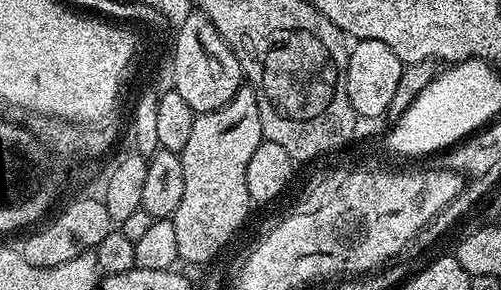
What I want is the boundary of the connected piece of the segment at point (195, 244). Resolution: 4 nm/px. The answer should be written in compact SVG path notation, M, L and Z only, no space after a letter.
M248 86L238 88L233 98L224 106L195 115L192 130L188 133L188 142L180 153L184 162L184 198L180 198L180 206L176 206L172 217L176 226L179 261L209 265L214 260L213 256L237 234L238 227L245 222L246 215L252 209L246 181L248 162L252 159L252 154L256 154L256 146L260 146L263 139L256 94Z

